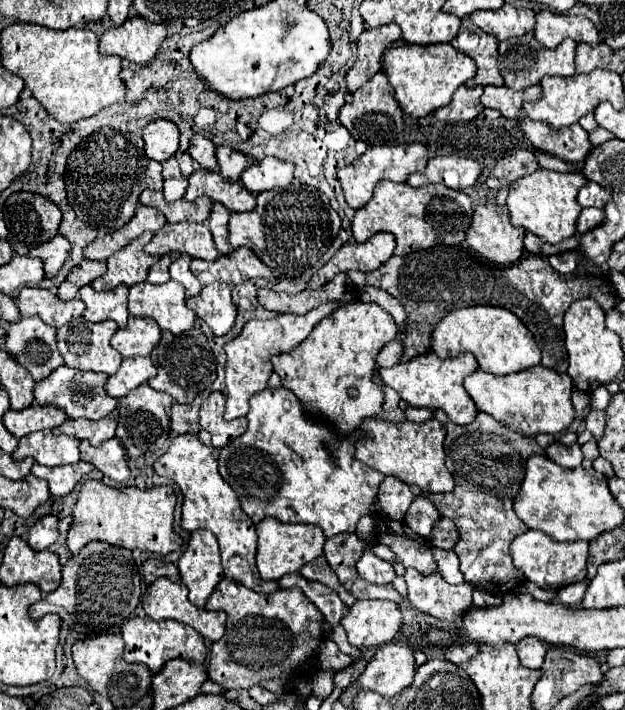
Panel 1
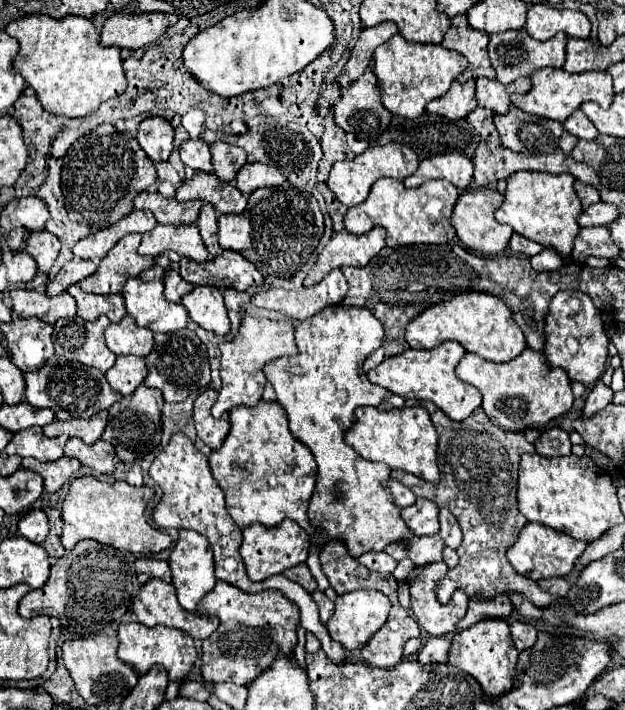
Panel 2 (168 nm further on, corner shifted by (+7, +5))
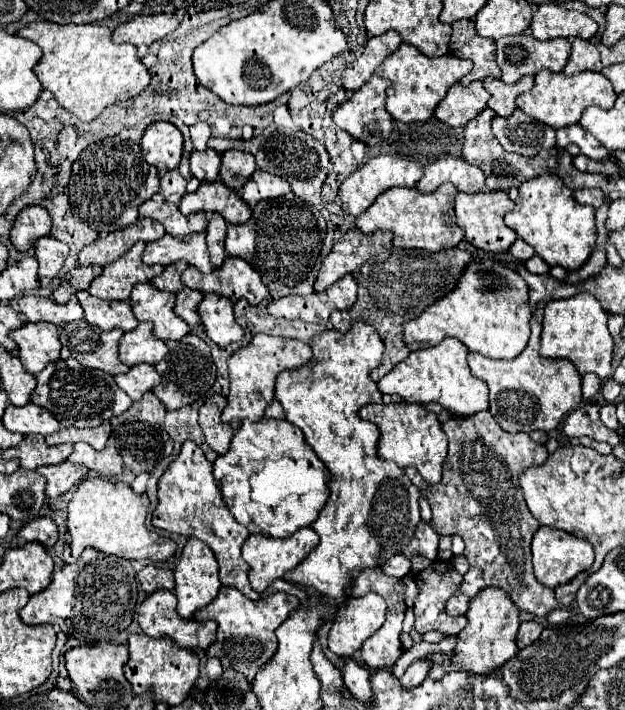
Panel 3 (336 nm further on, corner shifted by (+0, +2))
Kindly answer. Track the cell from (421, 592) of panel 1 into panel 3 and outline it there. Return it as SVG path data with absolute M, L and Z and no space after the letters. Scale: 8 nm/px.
M436 560L434 564L430 564L426 570L422 570L420 574L414 576L416 584L418 584L418 598L414 604L414 630L418 634L426 634L430 630L442 632L442 634L458 634L464 626L466 626L466 616L458 616L458 618L450 618L446 614L446 602L448 598L458 590L458 586L462 584L462 574L456 572L452 562L444 562L444 560Z

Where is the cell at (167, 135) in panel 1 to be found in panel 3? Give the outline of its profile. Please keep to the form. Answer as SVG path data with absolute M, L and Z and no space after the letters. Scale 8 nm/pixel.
M154 122L146 128L140 148L148 164L158 170L174 170L182 160L182 134L170 122Z

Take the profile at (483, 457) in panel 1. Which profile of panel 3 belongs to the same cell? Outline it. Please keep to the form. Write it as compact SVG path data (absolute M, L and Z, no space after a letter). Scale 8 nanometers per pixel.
M482 410L468 418L450 418L448 422L442 424L442 430L448 436L448 456L444 462L442 480L434 486L428 486L428 490L424 490L426 492L424 498L428 500L432 508L430 526L434 526L434 530L438 530L438 534L442 536L460 536L466 544L466 560L470 562L470 570L464 574L462 586L448 600L446 612L450 616L462 616L468 612L470 600L480 590L488 586L498 586L508 592L508 596L514 600L514 604L520 610L526 610L526 612L536 614L538 618L544 618L554 608L558 608L558 600L554 596L554 590L540 584L532 570L530 542L532 542L534 532L540 528L540 522L536 522L530 510L526 508L522 490L518 486L518 478L526 468L540 466L542 462L546 462L548 450L542 444L532 442L528 434L504 432L488 410Z

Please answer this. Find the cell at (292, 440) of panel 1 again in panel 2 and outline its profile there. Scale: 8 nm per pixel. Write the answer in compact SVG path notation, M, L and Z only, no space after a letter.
M261 399L255 407L233 407L231 431L219 451L211 451L209 465L225 493L227 509L241 529L251 523L273 527L283 519L293 519L309 533L311 553L307 557L307 565L317 579L319 589L325 591L329 581L319 565L319 527L315 527L307 515L309 499L313 497L317 483L317 463L309 447L291 435L287 427L287 413L281 405L265 403Z

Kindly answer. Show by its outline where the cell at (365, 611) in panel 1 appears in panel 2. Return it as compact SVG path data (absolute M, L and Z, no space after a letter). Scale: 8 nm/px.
M359 589L359 591L339 595L335 601L335 613L327 621L327 631L347 651L357 651L367 643L367 639L371 639L375 631L379 631L379 627L383 627L383 623L387 621L389 609L391 609L389 599L381 591L375 591L375 589L371 591Z

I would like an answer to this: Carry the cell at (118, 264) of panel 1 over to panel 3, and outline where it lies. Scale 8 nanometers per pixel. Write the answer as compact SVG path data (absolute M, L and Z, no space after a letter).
M136 242L130 252L122 254L122 258L118 258L112 264L106 264L102 268L102 274L90 284L88 292L102 300L128 300L136 284L150 282L164 270L164 266L160 264L144 264L140 258L142 252L144 242Z

